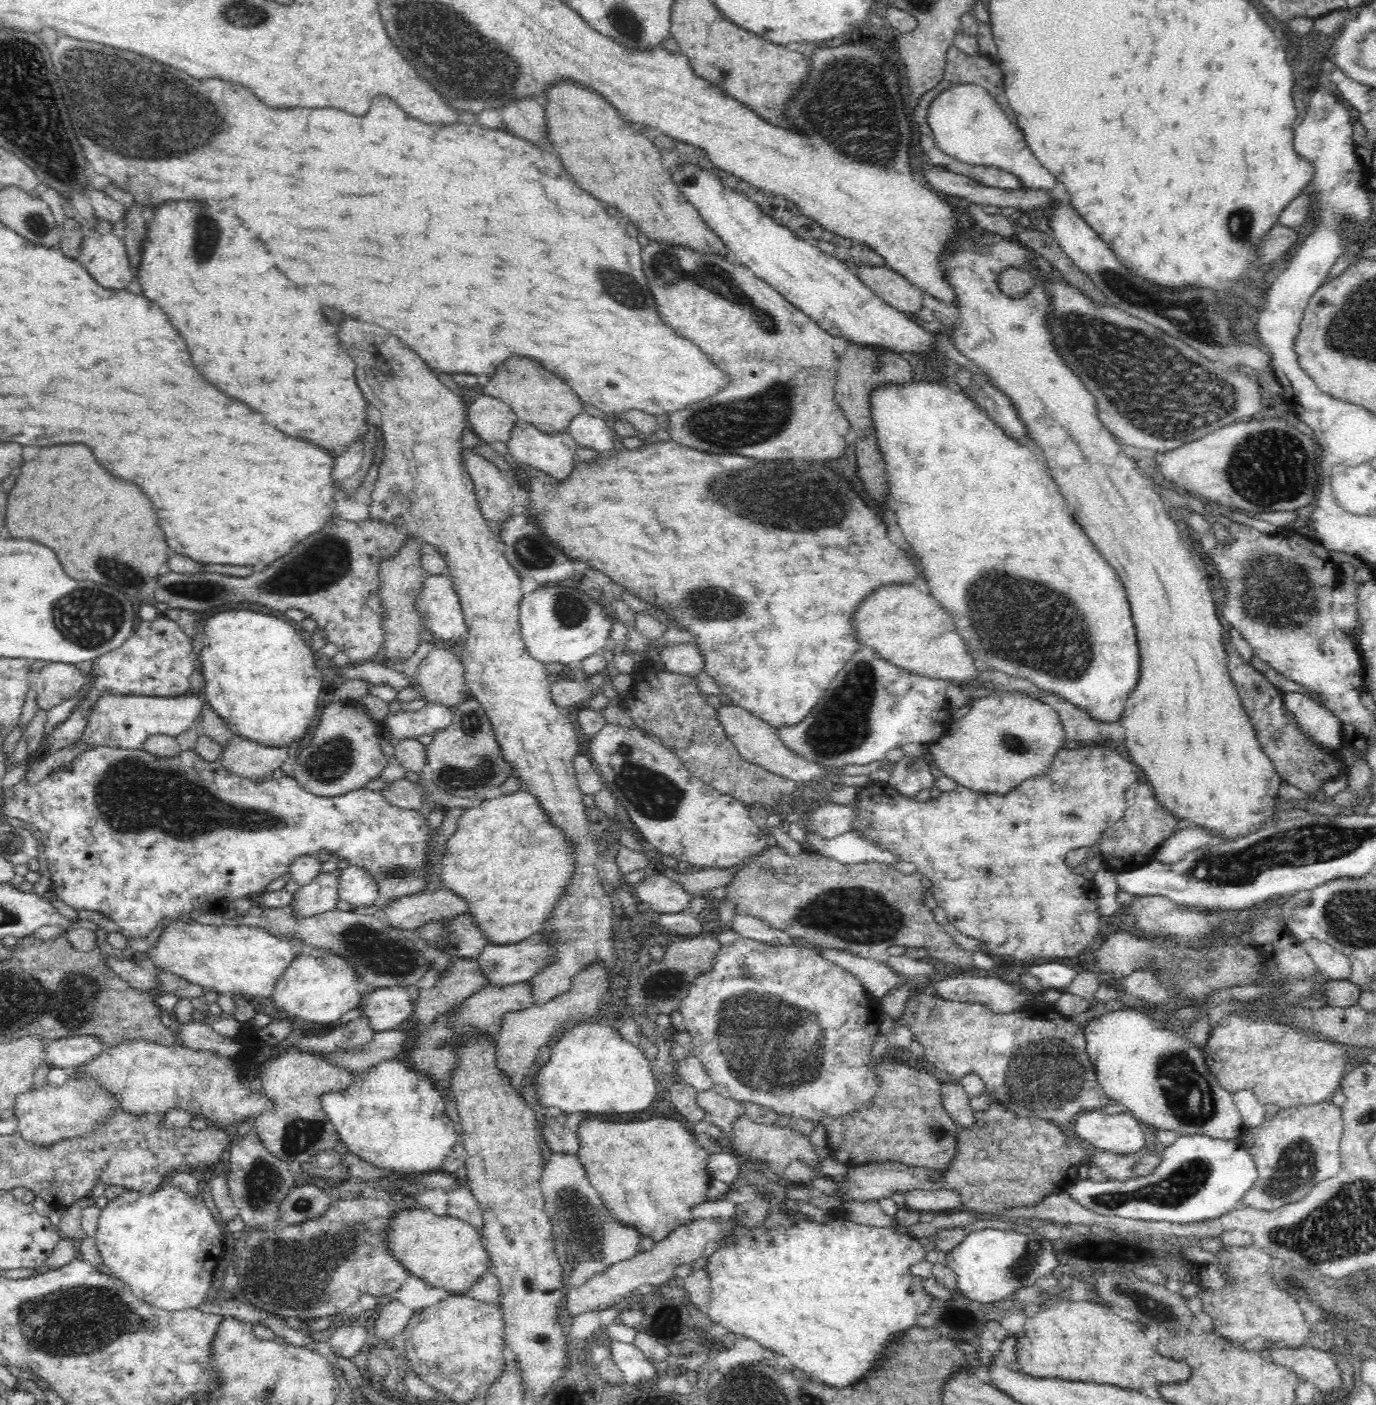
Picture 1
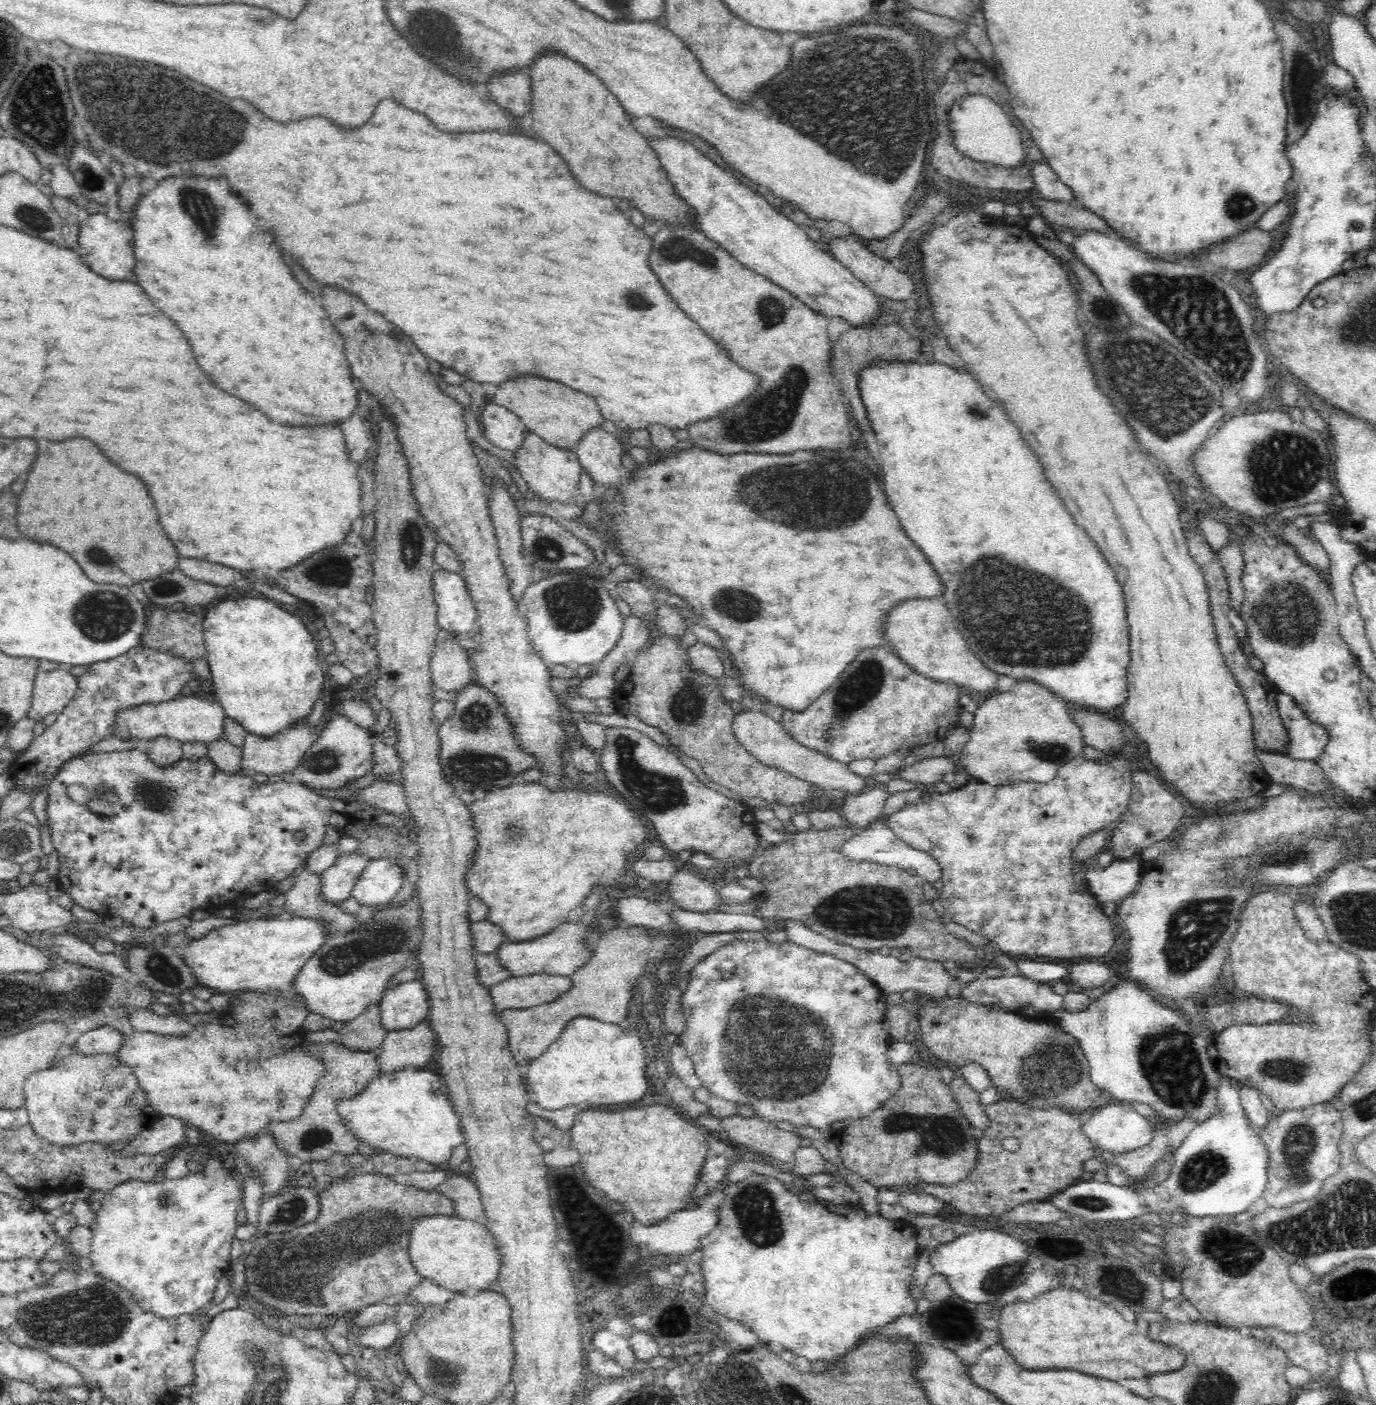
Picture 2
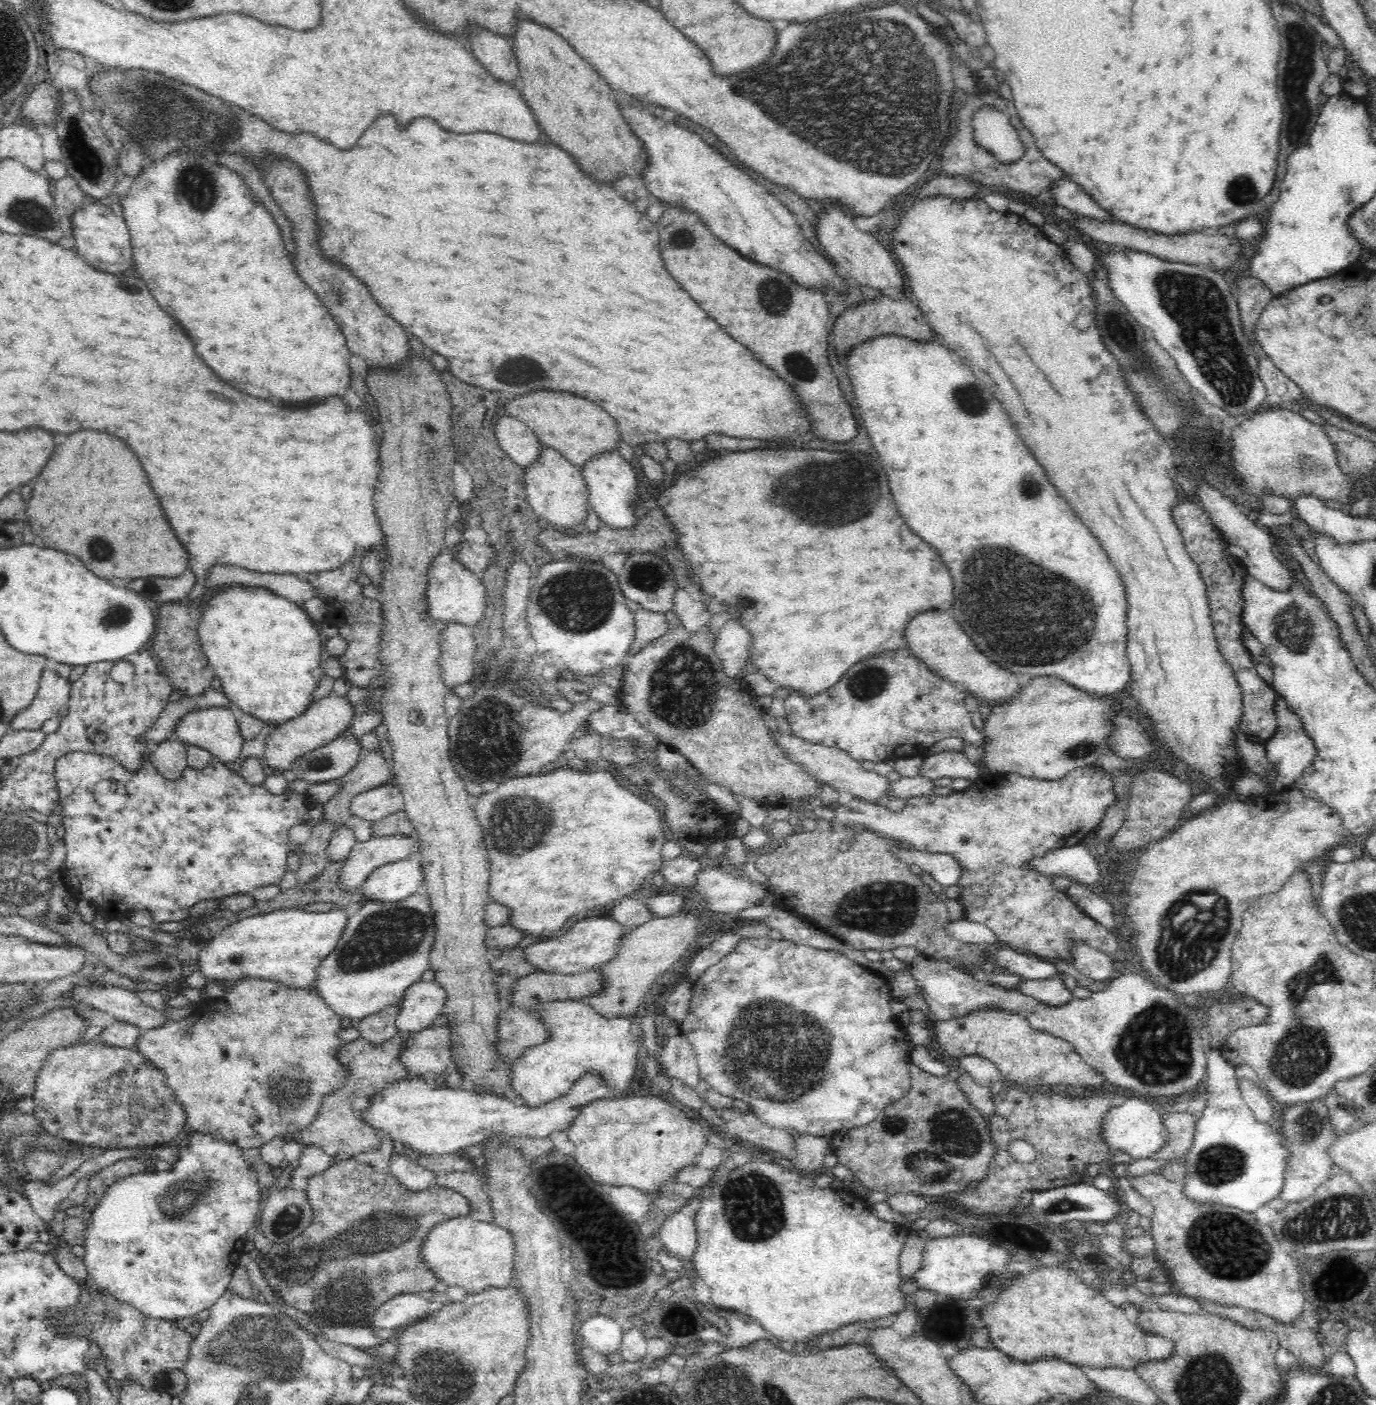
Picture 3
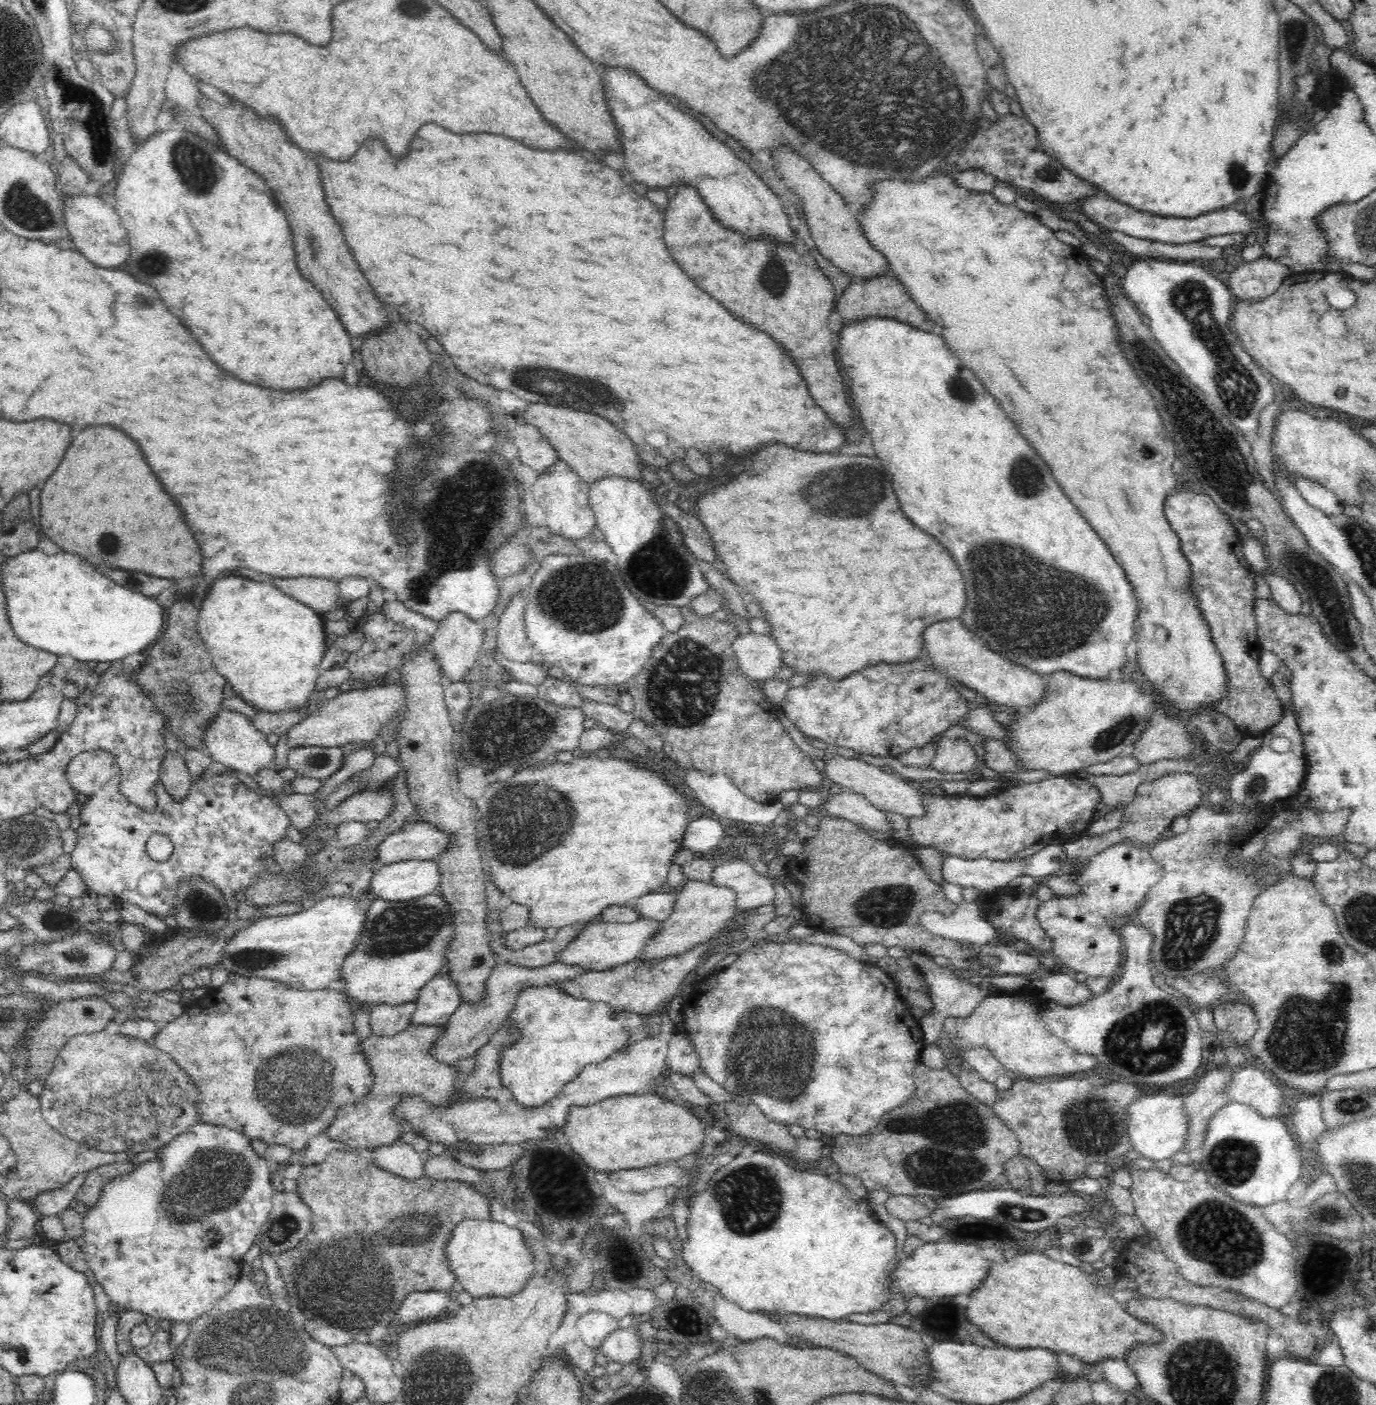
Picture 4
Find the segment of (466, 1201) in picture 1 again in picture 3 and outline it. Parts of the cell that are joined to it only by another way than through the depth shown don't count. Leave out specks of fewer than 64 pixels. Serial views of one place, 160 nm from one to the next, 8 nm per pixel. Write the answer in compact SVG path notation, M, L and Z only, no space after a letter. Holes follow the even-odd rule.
M472 1170L466 1172L443 1172L436 1173L436 1184L439 1187L452 1189L466 1197L470 1203L470 1213L468 1216L482 1221L493 1222L492 1205L490 1205L490 1195L484 1177L472 1173Z

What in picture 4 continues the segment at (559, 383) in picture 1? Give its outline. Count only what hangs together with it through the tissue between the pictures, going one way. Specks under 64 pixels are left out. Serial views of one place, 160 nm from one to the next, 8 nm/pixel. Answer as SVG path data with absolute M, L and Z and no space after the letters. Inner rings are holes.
M532 403L526 413L521 414L519 420L538 427L540 433L548 438L549 444L558 451L561 460L566 462L589 485L606 476L633 478L646 484L646 481L641 478L642 469L640 469L640 466L643 462L641 457L638 456L634 444L623 431L620 431L609 420L604 420L604 418L600 418L596 414L590 414L590 412L573 410L564 406L551 406L549 403Z

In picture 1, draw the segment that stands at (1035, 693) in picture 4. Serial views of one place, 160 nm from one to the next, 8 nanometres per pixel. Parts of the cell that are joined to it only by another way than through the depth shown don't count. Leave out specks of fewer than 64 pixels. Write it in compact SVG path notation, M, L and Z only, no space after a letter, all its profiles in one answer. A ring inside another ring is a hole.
M912 584L884 586L870 598L866 598L866 602L856 612L856 636L862 644L870 646L870 649L874 648L874 651L886 661L926 678L940 678L955 683L963 680L972 681L976 679L979 668L982 667L978 666L973 656L968 653L950 613L927 590L922 592Z

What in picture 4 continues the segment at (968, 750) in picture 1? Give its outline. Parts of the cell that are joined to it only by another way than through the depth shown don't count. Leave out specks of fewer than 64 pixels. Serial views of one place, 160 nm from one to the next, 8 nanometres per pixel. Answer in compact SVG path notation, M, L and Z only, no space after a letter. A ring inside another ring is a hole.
M1058 671L1046 677L1044 698L1030 712L1017 713L1011 711L1011 726L1004 725L1011 737L1006 747L1014 753L1018 765L1026 770L1046 770L1051 776L1073 774L1091 764L1108 762L1116 756L1128 753L1132 744L1138 742L1140 734L1150 724L1150 714L1160 702L1155 692L1152 694L1140 691L1140 685L1132 678L1116 675L1108 679L1088 679L1066 671Z

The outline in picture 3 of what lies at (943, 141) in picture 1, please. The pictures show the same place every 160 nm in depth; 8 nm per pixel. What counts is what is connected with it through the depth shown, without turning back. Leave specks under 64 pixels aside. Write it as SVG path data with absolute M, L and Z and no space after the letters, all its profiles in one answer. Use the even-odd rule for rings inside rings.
M982 106L974 114L972 129L976 144L1002 163L1016 163L1025 152L1009 116L993 106ZM1062 178L1062 180L1054 182L1050 190L1058 205L1068 208L1076 215L1087 216L1102 222L1116 221L1112 214L1108 213L1106 209L1102 209L1102 206L1098 205L1090 197L1090 194L1086 193L1078 183L1070 180L1070 178Z

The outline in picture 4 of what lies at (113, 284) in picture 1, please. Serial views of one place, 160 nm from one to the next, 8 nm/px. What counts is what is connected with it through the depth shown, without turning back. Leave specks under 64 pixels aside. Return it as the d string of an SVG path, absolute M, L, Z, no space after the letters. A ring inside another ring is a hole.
M80 193L73 197L64 196L62 205L65 224L68 233L72 235L76 250L90 262L96 266L112 269L120 266L129 257L129 236L112 201L105 200L99 195Z

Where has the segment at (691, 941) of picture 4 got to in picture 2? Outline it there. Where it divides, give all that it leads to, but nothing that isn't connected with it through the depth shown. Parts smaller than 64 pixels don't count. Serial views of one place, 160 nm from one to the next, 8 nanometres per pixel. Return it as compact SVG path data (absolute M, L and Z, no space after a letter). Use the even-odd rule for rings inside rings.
M614 927L598 936L594 942L592 958L574 974L570 991L553 1002L531 1006L527 1009L506 1009L499 1018L507 1028L508 1046L518 1066L525 1069L528 1063L542 1056L546 1049L560 1038L562 1031L576 1017L586 1016L610 1024L626 1020L632 1000L632 989L640 982L640 976L653 976L655 968L662 964L666 954L674 949L675 940L670 934L634 928Z

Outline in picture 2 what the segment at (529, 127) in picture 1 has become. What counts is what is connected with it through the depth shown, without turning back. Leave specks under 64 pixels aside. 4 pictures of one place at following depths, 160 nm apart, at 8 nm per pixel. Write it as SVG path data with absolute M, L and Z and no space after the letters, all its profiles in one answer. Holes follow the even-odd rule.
M512 72L504 76L494 76L488 82L490 96L510 110L514 116L522 118L530 110L530 76L526 72Z

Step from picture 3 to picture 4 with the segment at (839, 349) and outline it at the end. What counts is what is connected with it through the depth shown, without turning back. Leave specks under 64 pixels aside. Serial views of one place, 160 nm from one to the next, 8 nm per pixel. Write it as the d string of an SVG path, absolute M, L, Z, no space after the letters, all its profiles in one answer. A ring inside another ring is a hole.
M891 274L878 275L869 279L854 279L836 301L835 310L843 318L844 325L878 315L878 317L888 317L905 322L926 332L936 330L934 322L913 301L913 298L906 292L904 285Z

